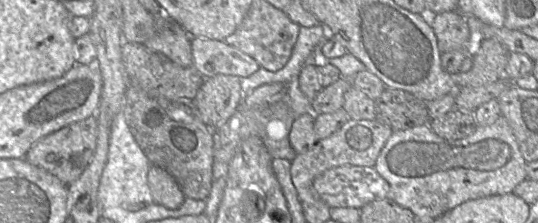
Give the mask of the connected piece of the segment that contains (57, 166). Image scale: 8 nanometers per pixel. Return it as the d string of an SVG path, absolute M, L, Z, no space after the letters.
M94 115L67 125L35 143L24 156L31 165L56 176L64 185L74 182L92 160L97 141L97 120Z

